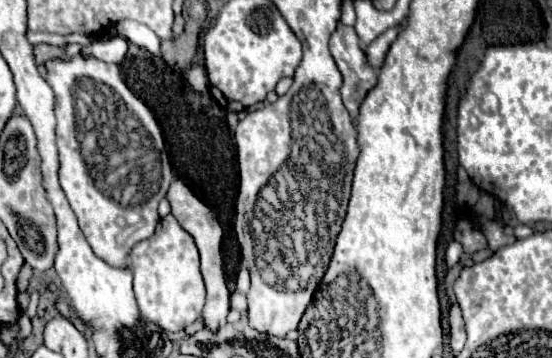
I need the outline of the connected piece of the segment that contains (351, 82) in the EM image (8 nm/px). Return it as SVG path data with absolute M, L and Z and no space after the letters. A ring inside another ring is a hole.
M341 21L329 39L329 49L343 75L343 87L341 87L343 103L351 113L351 117L355 119L363 97L377 83L377 71L365 59L355 29L345 27Z

